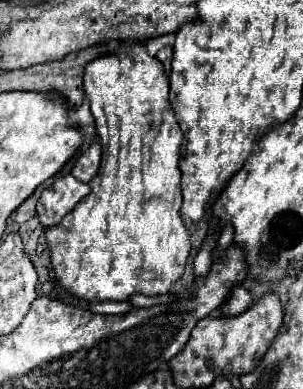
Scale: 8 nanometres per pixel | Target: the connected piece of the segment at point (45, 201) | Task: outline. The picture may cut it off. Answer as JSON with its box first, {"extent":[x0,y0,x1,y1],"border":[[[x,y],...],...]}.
{"extent":[37,175,89,227],"border":[[[73,175],[59,177],[51,187],[47,187],[37,203],[37,217],[45,227],[57,225],[85,195],[89,185],[77,181]]]}

